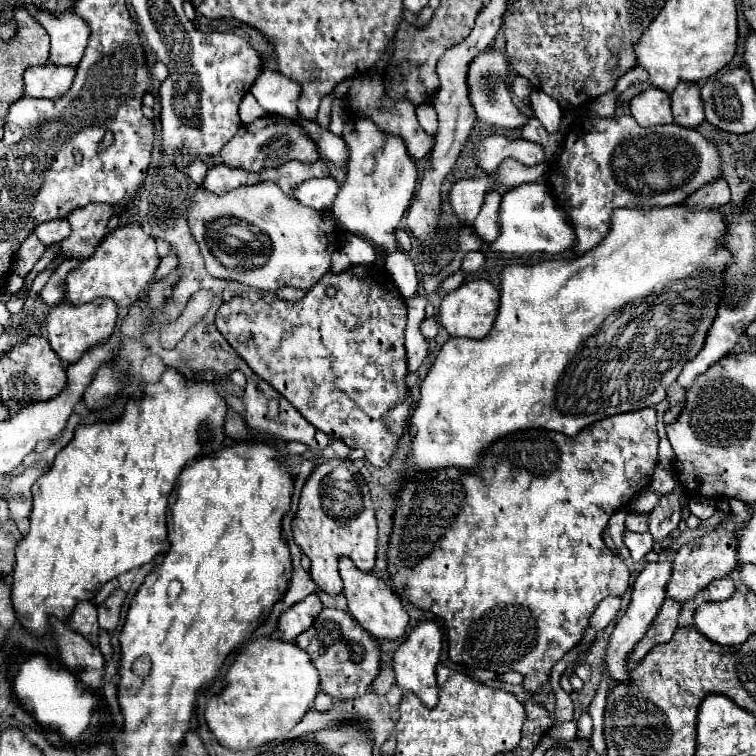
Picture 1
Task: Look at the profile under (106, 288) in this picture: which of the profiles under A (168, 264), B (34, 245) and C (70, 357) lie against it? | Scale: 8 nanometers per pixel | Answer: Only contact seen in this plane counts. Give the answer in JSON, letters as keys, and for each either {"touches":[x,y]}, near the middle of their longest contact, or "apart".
{"A":{"touches":[155,270]},"B":"apart","C":{"touches":[91,301]}}

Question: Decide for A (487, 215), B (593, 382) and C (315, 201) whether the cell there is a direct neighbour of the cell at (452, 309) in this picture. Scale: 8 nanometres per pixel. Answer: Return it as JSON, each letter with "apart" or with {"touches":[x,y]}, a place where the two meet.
{"A":"apart","B":{"touches":[490,329]},"C":"apart"}

